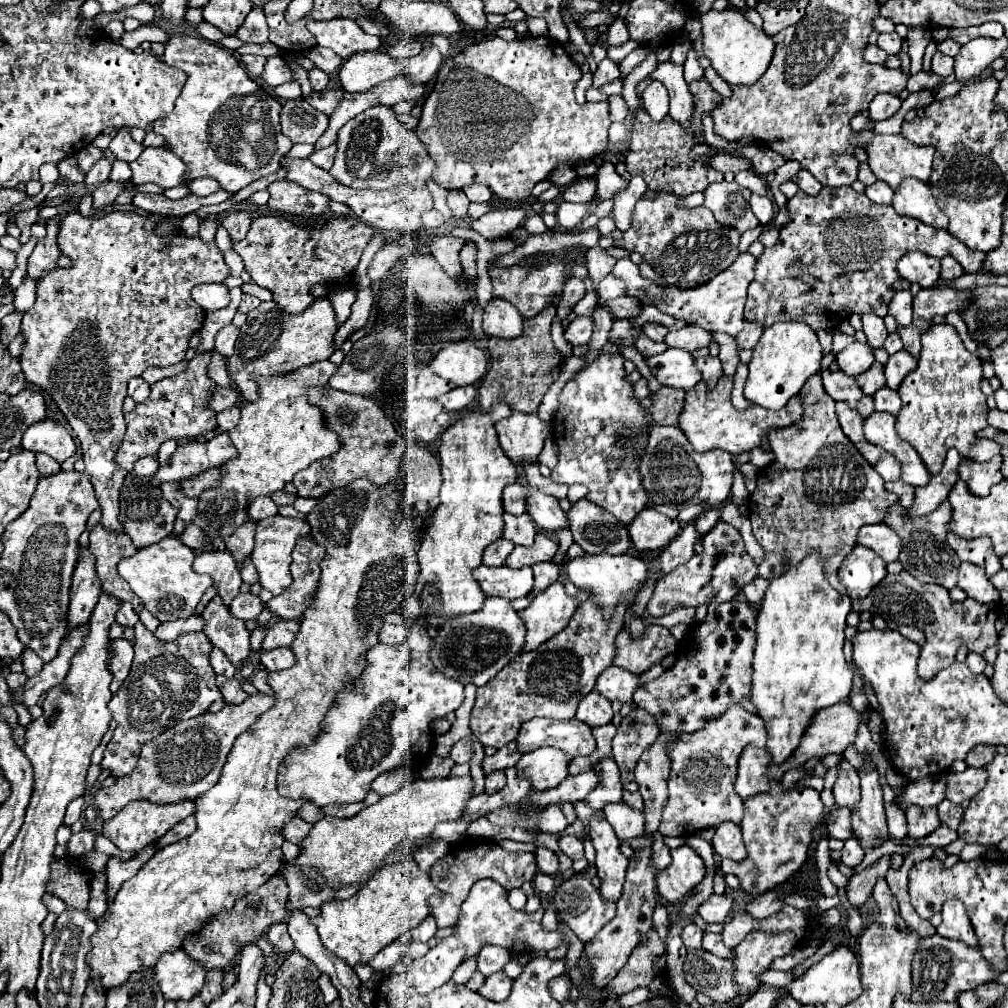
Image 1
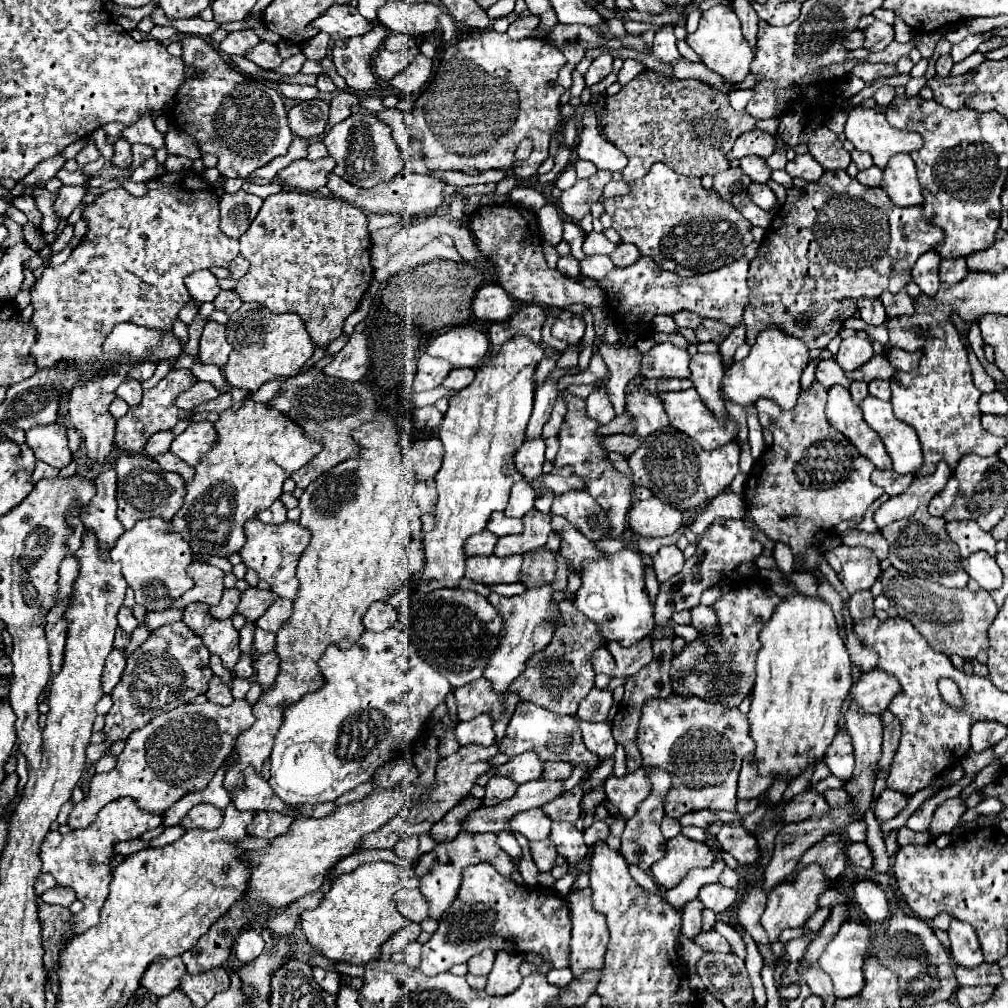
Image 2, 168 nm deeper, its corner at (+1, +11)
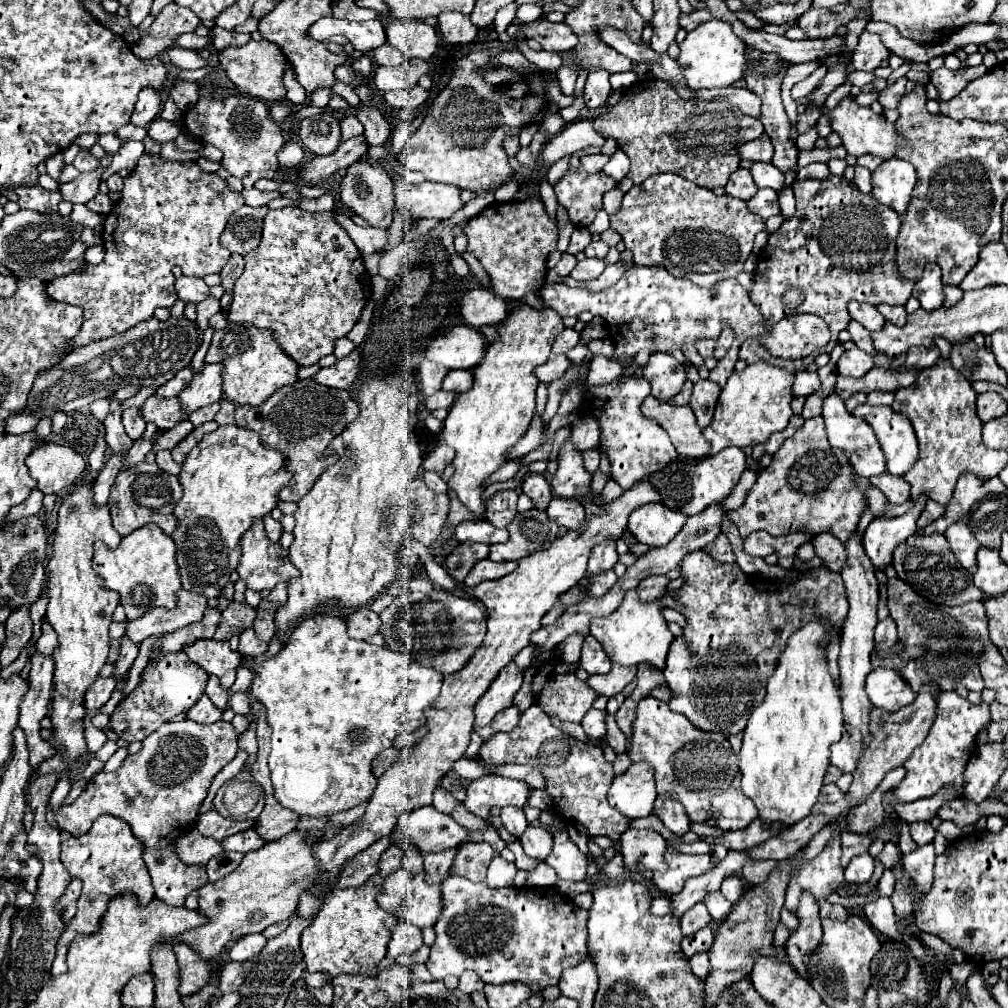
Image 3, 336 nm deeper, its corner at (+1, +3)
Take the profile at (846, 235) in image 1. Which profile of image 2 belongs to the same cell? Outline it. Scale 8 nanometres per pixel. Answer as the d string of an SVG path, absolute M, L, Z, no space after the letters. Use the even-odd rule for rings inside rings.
M845 170L825 172L817 182L793 180L793 184L795 186L787 192L785 204L777 210L775 220L749 266L749 306L743 316L747 328L745 342L749 346L765 328L779 324L785 334L801 336L809 350L825 348L837 336L843 322L853 316L857 298L879 298L883 290L893 294L901 292L911 282L915 260L943 240L941 230L923 220L919 206L897 208L883 188L863 186L857 178L849 178ZM799 316L811 318L811 324L803 326L801 332L797 324Z

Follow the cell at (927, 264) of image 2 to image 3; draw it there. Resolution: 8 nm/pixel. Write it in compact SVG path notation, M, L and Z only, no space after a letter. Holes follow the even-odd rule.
M927 264L923 276L915 282L913 296L921 302L921 308L925 310L937 310L943 306L945 294L941 282L941 268L937 268L937 264Z

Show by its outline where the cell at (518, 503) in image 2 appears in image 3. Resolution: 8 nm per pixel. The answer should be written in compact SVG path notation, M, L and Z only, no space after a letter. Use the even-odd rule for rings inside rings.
M503 490L497 492L493 498L487 500L487 514L489 522L497 528L507 528L511 520L517 514L517 492L515 490Z

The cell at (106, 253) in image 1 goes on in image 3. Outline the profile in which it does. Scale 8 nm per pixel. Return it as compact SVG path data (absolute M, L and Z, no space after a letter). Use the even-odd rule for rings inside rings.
M141 156L133 174L123 182L125 188L121 192L121 200L113 204L113 210L107 214L101 230L105 260L101 264L85 262L81 272L57 276L45 284L47 294L53 300L83 308L83 326L77 336L69 340L69 350L87 346L97 338L121 334L139 322L149 320L157 306L171 308L177 300L173 268L181 268L185 276L203 278L213 272L221 272L231 256L231 252L219 244L219 236L231 212L241 208L245 202L239 192L231 192L227 188L225 180L215 174L201 172L195 162L161 162L159 156Z

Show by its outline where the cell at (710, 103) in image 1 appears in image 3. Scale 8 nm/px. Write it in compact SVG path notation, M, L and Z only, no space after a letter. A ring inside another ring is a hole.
M639 80L627 88L621 100L605 116L597 116L593 126L599 134L611 136L631 158L627 178L633 184L645 182L651 174L673 172L703 188L725 186L729 176L739 168L737 148L763 134L757 118L741 114L725 102L683 100L673 86L663 80Z

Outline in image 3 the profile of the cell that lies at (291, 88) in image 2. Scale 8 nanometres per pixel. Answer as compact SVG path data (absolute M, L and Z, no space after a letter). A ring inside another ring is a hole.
M287 100L273 102L273 106L271 106L271 116L273 116L273 120L281 122L281 120L285 120L285 118L291 116L291 114L293 114L293 104L291 104L291 102L287 102Z

